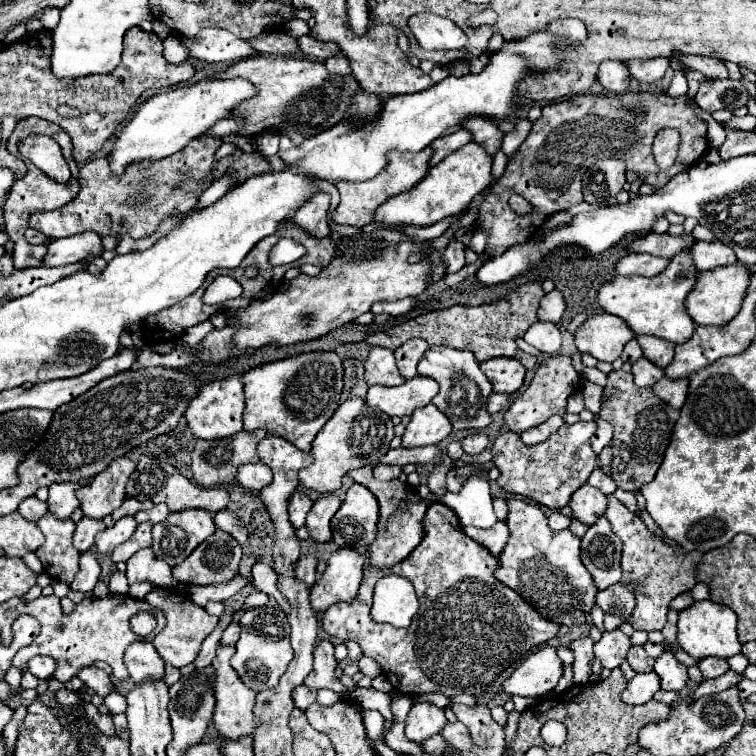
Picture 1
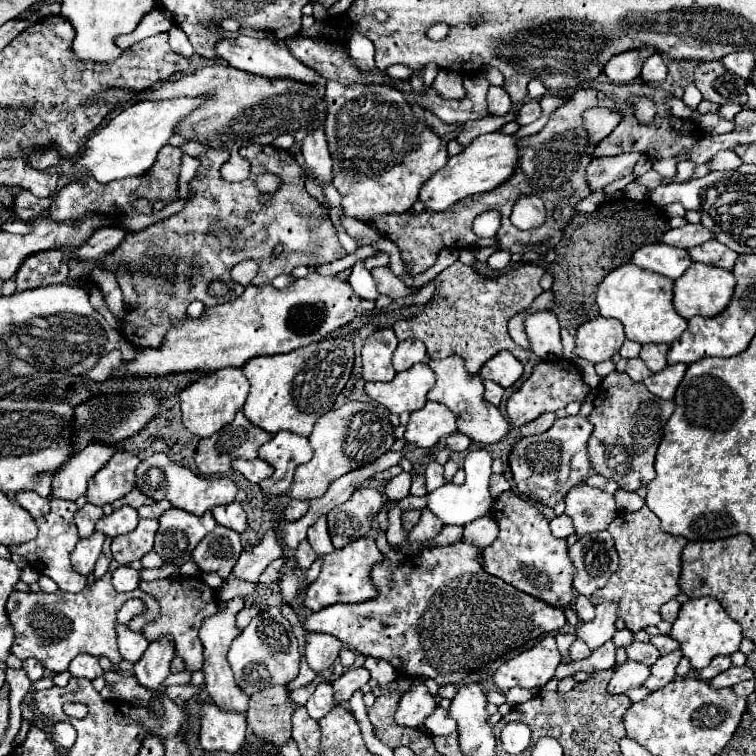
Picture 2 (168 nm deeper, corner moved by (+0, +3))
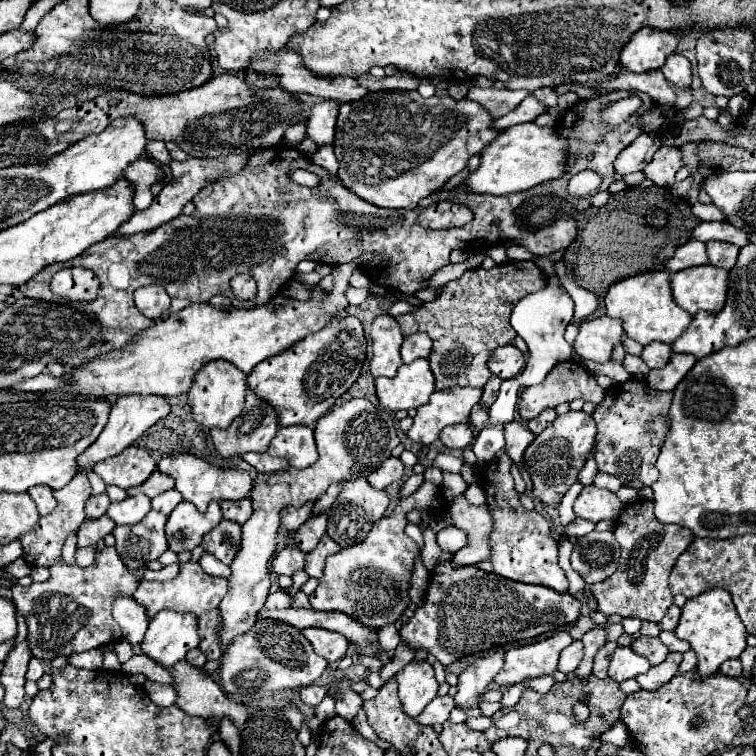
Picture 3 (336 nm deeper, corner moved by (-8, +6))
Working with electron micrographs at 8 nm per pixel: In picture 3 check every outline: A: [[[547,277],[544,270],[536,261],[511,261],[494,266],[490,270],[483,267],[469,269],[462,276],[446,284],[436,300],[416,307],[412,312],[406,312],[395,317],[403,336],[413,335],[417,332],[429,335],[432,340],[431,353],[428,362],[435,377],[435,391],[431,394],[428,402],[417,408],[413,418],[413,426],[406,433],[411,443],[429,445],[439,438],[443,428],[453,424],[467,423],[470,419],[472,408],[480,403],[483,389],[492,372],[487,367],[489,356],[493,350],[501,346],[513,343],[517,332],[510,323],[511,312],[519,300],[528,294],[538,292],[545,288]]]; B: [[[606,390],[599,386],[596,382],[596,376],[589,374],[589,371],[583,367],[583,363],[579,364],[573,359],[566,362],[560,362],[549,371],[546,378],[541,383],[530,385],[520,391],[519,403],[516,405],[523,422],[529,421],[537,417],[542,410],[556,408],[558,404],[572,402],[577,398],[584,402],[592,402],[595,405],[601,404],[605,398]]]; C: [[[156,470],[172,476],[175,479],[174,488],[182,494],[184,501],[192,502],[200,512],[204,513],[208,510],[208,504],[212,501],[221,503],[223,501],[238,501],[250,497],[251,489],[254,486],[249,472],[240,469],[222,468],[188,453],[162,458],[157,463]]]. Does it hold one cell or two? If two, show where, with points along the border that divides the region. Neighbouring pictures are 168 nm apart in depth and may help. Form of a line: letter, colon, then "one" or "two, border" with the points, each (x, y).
A: two, border (481, 388), (452, 385), (435, 391)
B: one
C: one

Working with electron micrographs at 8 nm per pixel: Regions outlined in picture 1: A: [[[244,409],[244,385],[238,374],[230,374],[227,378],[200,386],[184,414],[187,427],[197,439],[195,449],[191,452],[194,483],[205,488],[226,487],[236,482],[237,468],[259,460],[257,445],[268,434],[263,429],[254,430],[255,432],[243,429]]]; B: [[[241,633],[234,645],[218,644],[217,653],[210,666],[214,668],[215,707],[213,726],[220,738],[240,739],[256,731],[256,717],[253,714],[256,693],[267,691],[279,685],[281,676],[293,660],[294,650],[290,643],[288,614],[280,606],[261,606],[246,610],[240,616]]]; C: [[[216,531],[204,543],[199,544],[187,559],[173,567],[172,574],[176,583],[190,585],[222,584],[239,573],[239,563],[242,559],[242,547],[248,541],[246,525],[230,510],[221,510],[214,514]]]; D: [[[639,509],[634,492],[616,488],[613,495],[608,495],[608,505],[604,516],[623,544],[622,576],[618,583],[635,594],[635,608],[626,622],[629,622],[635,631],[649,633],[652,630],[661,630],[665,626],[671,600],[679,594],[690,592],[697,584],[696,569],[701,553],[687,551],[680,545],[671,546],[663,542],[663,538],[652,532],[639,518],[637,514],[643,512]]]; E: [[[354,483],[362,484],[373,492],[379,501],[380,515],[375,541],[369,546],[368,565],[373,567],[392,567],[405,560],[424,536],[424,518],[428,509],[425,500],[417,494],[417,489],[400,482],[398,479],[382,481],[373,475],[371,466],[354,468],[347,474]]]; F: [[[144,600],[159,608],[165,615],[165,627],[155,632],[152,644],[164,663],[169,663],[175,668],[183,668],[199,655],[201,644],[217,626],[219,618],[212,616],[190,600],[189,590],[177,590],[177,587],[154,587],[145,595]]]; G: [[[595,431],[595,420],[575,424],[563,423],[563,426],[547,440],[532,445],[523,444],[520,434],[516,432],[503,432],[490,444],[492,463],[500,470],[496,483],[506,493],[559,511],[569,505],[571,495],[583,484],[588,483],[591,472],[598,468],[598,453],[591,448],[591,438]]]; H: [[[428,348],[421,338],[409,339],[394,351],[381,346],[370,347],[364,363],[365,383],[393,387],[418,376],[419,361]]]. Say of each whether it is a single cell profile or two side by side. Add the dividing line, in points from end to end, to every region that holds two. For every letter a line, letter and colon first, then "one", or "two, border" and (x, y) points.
A: two, border (242, 429), (235, 435), (213, 439), (197, 439)
B: two, border (235, 645), (235, 651), (229, 660), (230, 665), (238, 677), (255, 693)
C: two, border (216, 529), (223, 529), (240, 545)
D: two, border (611, 495), (614, 495), (630, 511), (636, 514)
E: one
F: one
G: one
H: two, border (394, 351), (396, 368), (405, 379)

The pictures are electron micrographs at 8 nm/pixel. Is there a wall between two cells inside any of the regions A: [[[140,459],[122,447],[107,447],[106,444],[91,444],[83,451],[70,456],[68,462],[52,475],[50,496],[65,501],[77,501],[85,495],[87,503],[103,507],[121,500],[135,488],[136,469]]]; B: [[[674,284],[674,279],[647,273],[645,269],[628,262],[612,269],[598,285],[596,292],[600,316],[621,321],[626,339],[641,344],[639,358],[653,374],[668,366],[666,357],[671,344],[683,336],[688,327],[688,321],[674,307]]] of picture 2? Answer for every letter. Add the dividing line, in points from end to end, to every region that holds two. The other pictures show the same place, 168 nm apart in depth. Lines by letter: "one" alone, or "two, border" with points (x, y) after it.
A: two, border (116, 447), (88, 481), (85, 494)
B: two, border (642, 346), (646, 342), (663, 342), (669, 346)

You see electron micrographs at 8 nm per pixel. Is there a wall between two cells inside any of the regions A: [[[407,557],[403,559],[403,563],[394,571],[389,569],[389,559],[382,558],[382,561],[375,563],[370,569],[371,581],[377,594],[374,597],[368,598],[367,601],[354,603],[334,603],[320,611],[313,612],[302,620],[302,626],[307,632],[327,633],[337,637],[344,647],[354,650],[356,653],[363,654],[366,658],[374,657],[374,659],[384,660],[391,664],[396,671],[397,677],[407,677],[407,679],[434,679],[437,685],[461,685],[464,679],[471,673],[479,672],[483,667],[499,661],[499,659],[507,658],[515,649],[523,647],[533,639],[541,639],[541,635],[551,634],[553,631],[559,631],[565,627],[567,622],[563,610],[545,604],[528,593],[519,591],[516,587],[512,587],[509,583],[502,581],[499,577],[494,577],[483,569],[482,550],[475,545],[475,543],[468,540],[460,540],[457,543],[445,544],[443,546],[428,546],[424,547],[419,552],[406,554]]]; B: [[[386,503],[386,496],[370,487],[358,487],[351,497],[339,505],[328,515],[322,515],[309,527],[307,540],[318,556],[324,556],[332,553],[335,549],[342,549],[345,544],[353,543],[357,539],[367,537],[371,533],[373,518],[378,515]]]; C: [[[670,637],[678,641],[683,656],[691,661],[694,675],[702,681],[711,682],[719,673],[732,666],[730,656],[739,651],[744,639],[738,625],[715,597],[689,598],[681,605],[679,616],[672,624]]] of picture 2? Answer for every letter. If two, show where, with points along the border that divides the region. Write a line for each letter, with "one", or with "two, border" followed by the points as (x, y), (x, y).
A: one
B: two, border (326, 516), (328, 534), (335, 548)
C: two, border (729, 656), (719, 654), (703, 668), (693, 671)

